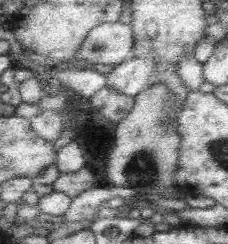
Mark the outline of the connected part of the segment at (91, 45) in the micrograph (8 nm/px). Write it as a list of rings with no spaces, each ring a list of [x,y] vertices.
[[[104,22],[88,32],[78,52],[74,54],[74,61],[116,67],[131,58],[133,46],[134,38],[129,24]]]

